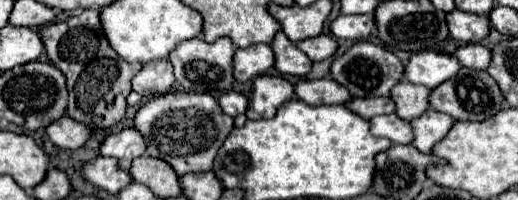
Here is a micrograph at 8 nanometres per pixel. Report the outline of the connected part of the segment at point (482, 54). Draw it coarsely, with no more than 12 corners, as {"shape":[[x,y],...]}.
{"shape":[[463,44],[455,50],[459,64],[485,70],[491,52],[481,44]]}

